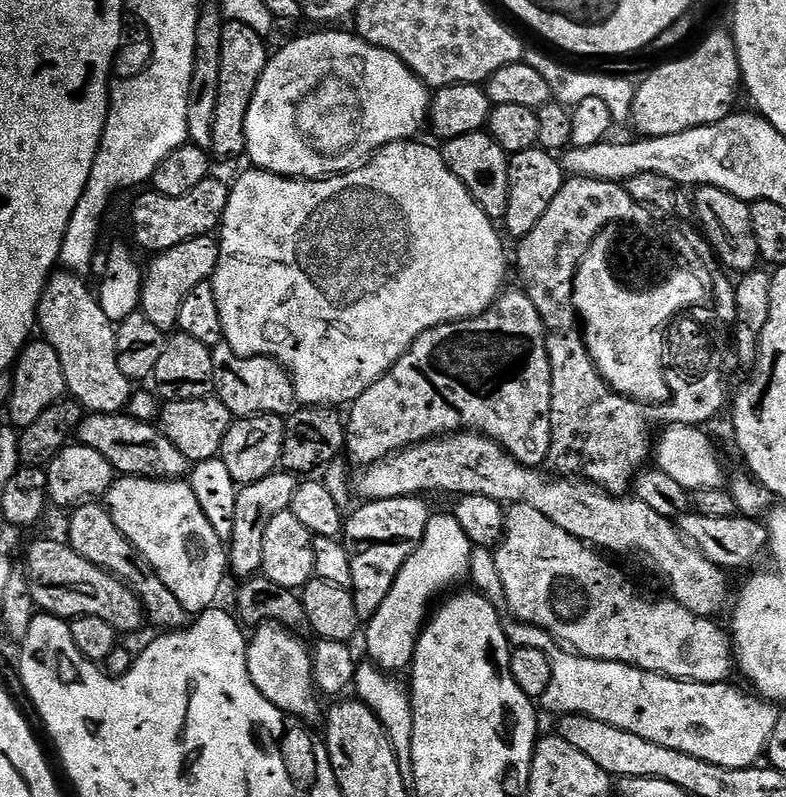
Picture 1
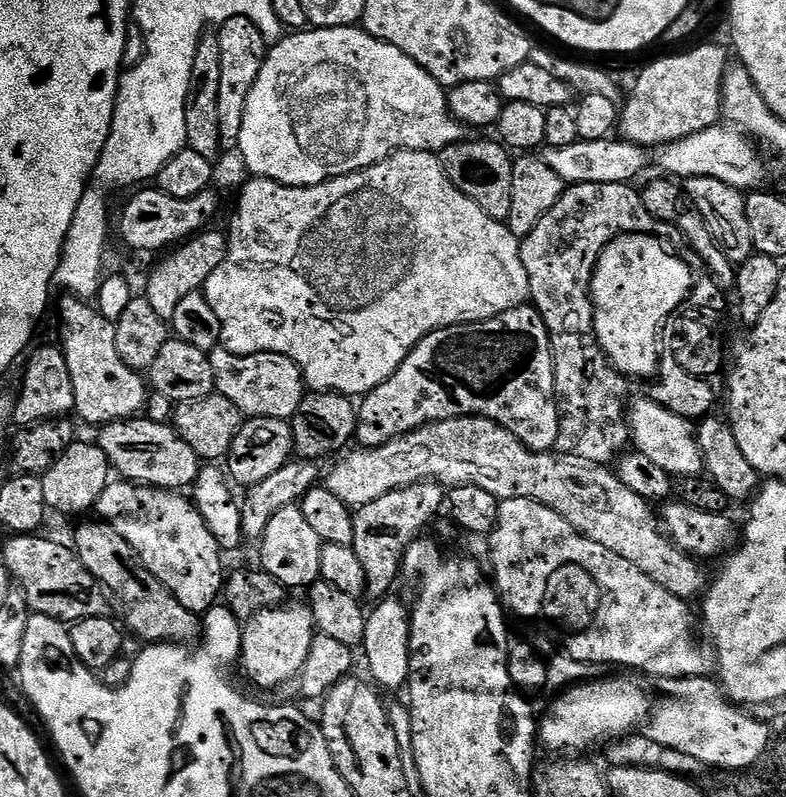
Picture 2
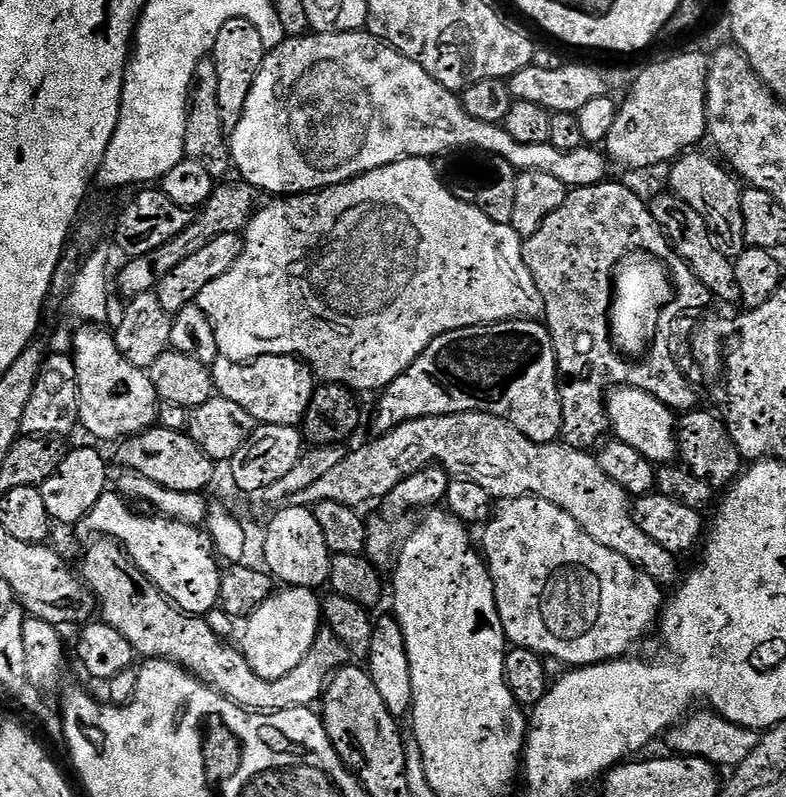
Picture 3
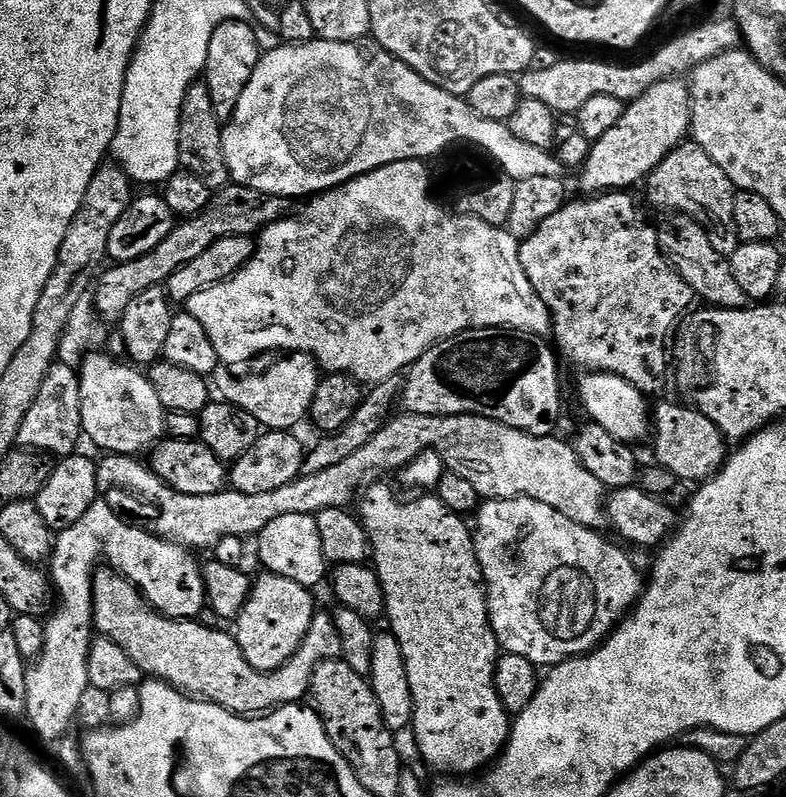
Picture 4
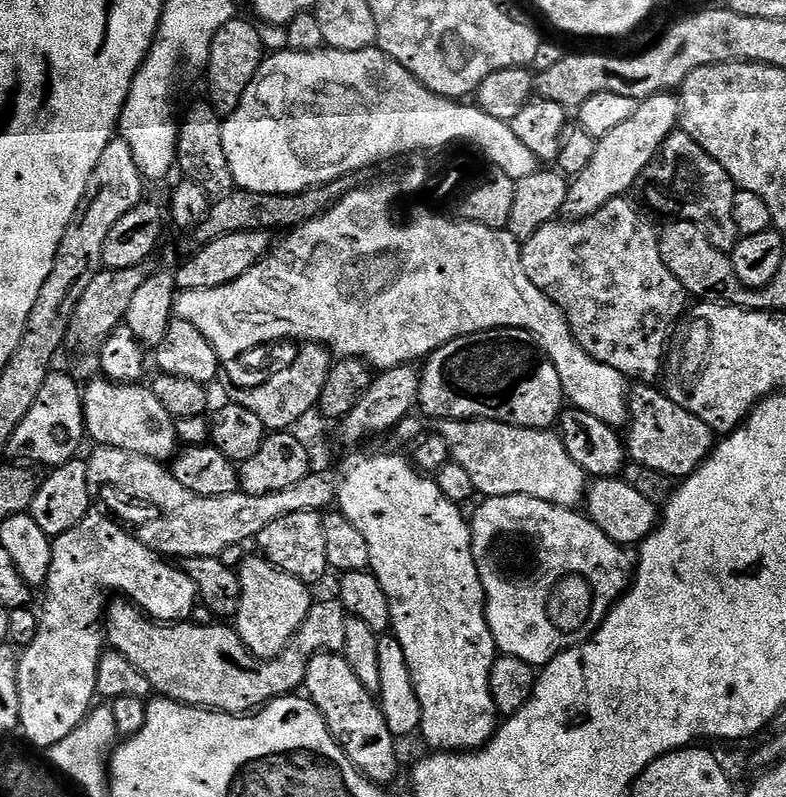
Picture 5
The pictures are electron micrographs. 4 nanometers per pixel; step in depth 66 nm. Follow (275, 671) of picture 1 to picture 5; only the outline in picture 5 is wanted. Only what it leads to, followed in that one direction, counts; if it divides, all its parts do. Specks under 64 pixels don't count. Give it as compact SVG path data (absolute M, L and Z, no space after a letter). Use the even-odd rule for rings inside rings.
M245 555L238 569L240 598L236 601L234 627L242 642L260 660L273 660L298 634L298 626L306 622L314 603L313 589L298 578L274 567L263 555Z

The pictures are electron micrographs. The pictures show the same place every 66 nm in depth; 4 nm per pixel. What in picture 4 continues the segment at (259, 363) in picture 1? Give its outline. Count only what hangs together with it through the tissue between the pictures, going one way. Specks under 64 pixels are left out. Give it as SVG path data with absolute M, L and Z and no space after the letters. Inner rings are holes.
M293 352L280 359L284 360L270 365L257 376L235 376L231 367L217 367L214 388L223 403L238 406L246 410L246 414L254 414L261 429L287 432L295 429L295 424L300 424L303 420L305 423L309 419L314 394L322 379L322 369L315 358L306 352Z

